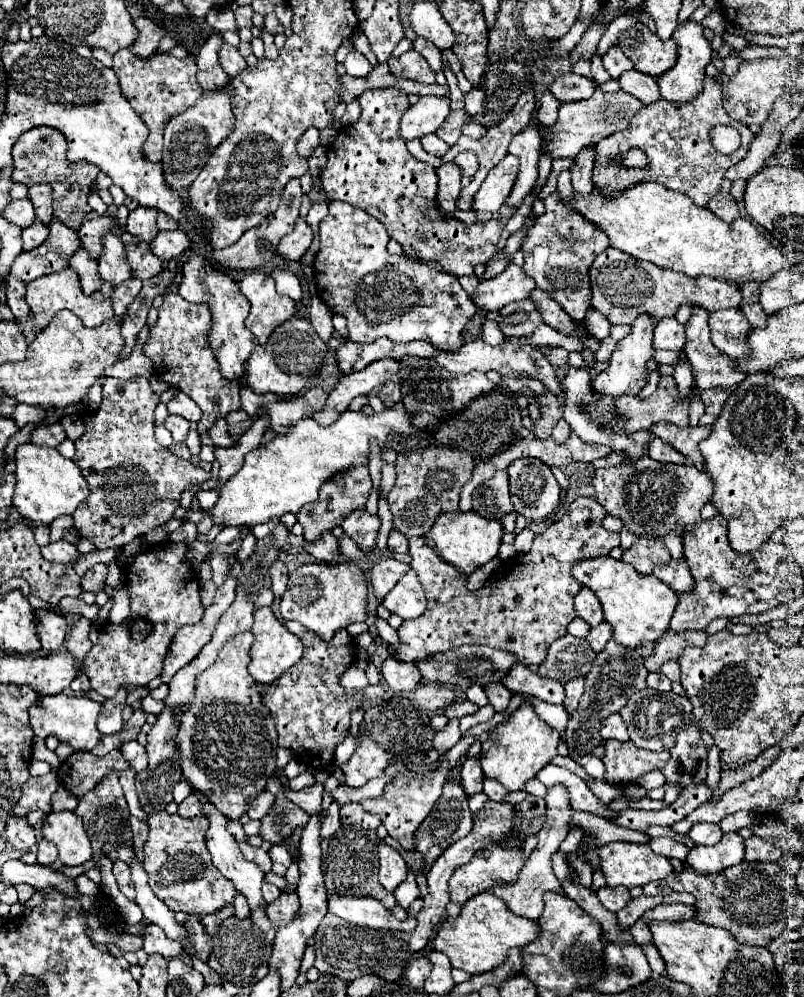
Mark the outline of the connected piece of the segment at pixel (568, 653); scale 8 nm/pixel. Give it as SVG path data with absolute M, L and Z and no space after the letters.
M566 634L548 648L546 660L540 664L540 674L566 682L568 678L588 674L594 664L596 652L588 646L586 638Z

